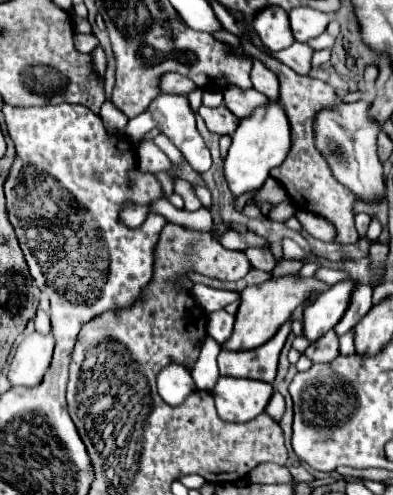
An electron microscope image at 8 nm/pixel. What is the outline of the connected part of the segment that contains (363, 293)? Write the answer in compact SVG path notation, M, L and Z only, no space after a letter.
M357 280L357 290L353 290L353 298L349 302L349 310L345 310L341 322L335 326L337 334L345 334L349 328L353 328L371 308L371 286Z

